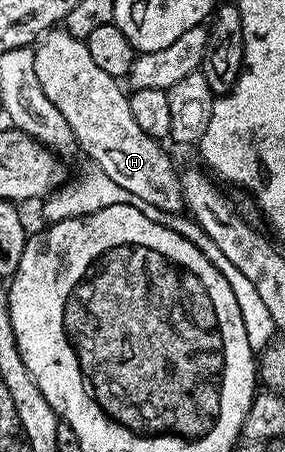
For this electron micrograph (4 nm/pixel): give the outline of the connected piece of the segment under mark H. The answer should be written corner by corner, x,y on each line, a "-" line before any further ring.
53,29
35,44
33,55
34,71
38,75
42,91
70,125
75,146
80,151
84,150
96,162
93,163
95,170
101,171
115,184
122,186
135,197
140,197
146,205
156,207
161,213
183,212
184,198
180,192
180,176
177,167
172,165
171,157
160,148
163,147
161,140
142,133
142,128
134,122
125,88
114,77
110,77
110,73
105,73
99,65
94,65
87,42
74,38
70,32
63,29

